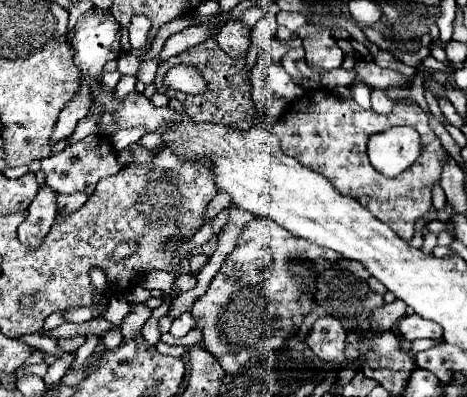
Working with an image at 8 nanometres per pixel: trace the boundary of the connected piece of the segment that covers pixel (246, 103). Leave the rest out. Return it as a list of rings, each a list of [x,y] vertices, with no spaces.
[[[210,38],[198,46],[192,46],[188,48],[186,52],[170,58],[168,62],[164,62],[160,66],[160,74],[156,78],[156,88],[158,92],[166,92],[164,88],[164,76],[166,72],[176,66],[176,64],[194,64],[205,81],[208,83],[206,86],[206,92],[204,94],[180,94],[180,92],[174,92],[172,96],[178,98],[182,104],[184,104],[184,110],[188,112],[188,116],[194,120],[194,122],[214,122],[214,124],[228,124],[228,126],[236,126],[236,128],[250,128],[254,126],[254,118],[256,118],[256,108],[254,108],[254,102],[250,98],[250,82],[248,82],[248,76],[246,76],[246,60],[240,60],[240,58],[230,58],[216,42],[216,38]]]

